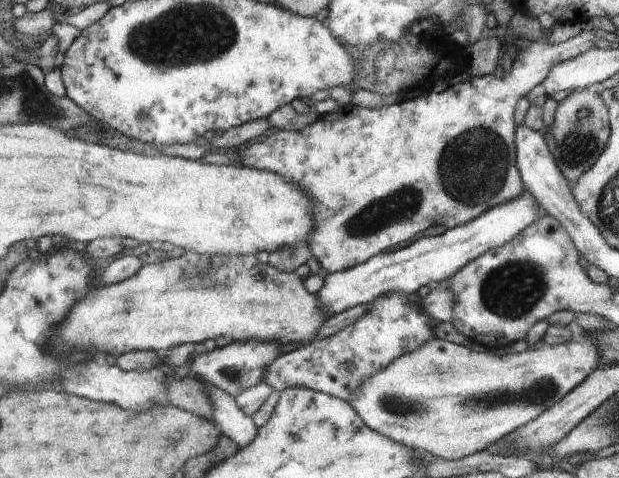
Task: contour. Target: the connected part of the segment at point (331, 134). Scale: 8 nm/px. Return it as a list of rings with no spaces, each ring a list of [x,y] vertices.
[[[581,30],[578,35],[567,39],[559,44],[548,42],[530,42],[526,41],[527,49],[514,59],[510,74],[505,75],[503,79],[498,79],[495,75],[482,77],[468,77],[466,81],[450,85],[444,92],[430,92],[425,96],[401,101],[398,104],[392,104],[385,108],[370,109],[348,104],[329,114],[322,114],[314,123],[304,128],[302,131],[276,131],[272,136],[266,137],[261,142],[255,143],[245,150],[239,150],[239,161],[247,168],[256,168],[257,170],[266,170],[277,173],[295,188],[302,190],[311,199],[313,206],[313,230],[310,230],[308,244],[312,255],[320,263],[322,274],[331,274],[350,269],[355,265],[368,262],[376,253],[388,251],[390,247],[398,245],[400,241],[412,241],[416,233],[424,233],[432,225],[444,225],[446,229],[460,226],[472,222],[473,219],[480,217],[485,211],[499,206],[501,203],[509,202],[517,198],[524,191],[522,185],[523,179],[520,179],[518,169],[516,169],[516,150],[514,149],[514,107],[520,97],[525,97],[534,85],[544,83],[549,75],[549,69],[554,67],[555,63],[569,60],[581,53],[594,48],[594,41],[601,37],[601,33],[593,30]]]

